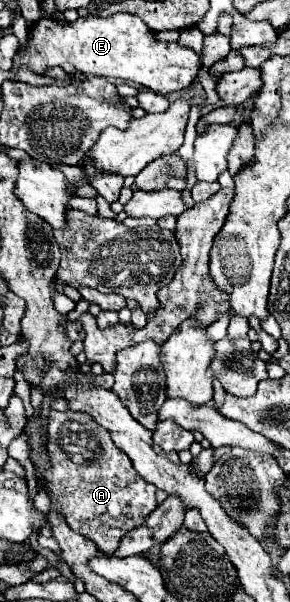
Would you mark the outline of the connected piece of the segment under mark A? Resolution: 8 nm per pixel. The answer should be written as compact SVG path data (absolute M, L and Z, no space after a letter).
M50 411L48 415L48 459L52 463L50 471L44 475L46 489L50 491L54 511L58 511L68 527L88 539L92 539L100 553L112 555L114 549L118 549L118 543L126 531L132 531L134 527L140 527L146 523L148 515L156 509L156 487L146 483L134 467L130 467L130 459L126 459L124 451L118 451L114 447L110 435L106 435L106 429L94 423L90 415L78 415L72 411L60 413Z

